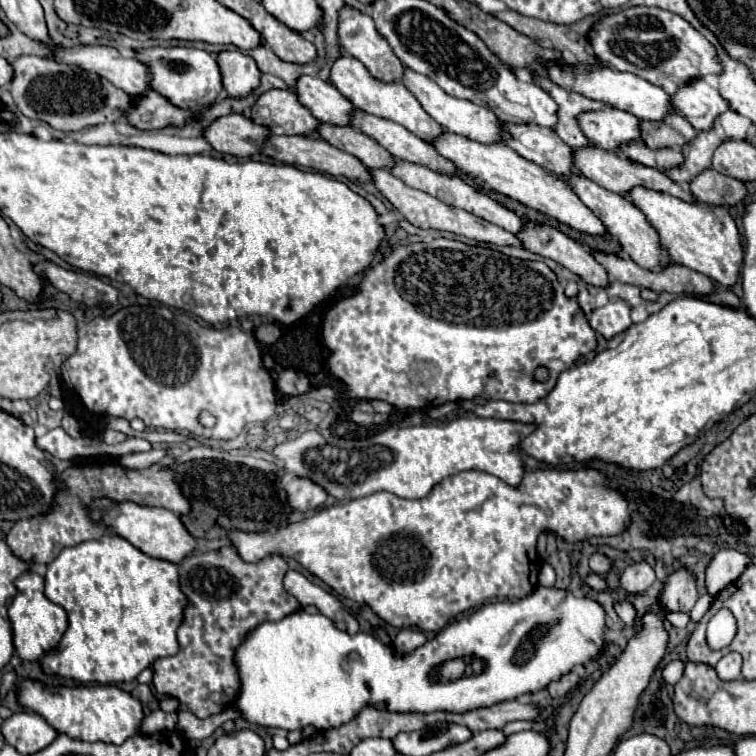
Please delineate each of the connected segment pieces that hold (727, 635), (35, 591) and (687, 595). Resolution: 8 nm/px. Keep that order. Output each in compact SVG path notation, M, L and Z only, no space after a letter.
M718 612L710 622L706 630L706 642L710 650L720 650L732 642L736 636L736 624L730 612Z
M36 572L22 574L16 580L16 588L18 588L18 594L12 600L12 606L8 608L8 616L14 630L14 646L22 660L38 662L48 650L58 646L58 642L62 640L68 628L68 618L62 606L50 602L44 596L44 578L38 576Z
M680 568L672 576L668 576L664 588L662 588L662 608L672 612L690 612L694 602L698 600L698 590L694 576Z

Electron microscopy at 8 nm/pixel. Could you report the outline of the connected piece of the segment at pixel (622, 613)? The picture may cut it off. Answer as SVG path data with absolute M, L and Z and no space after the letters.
M618 600L618 602L614 602L614 610L616 610L616 614L620 616L620 620L622 620L626 626L634 626L634 622L638 620L638 612L636 612L634 604L628 602L628 600Z

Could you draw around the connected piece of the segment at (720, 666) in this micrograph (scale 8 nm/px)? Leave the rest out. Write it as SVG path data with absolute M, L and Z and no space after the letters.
M728 652L726 656L720 658L716 664L716 674L720 680L740 680L740 668L742 668L742 658L738 652Z

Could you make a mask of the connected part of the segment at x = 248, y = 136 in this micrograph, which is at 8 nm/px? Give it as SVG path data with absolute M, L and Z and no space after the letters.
M228 114L210 122L202 130L202 138L222 154L252 156L268 138L268 128L254 124L244 114Z

